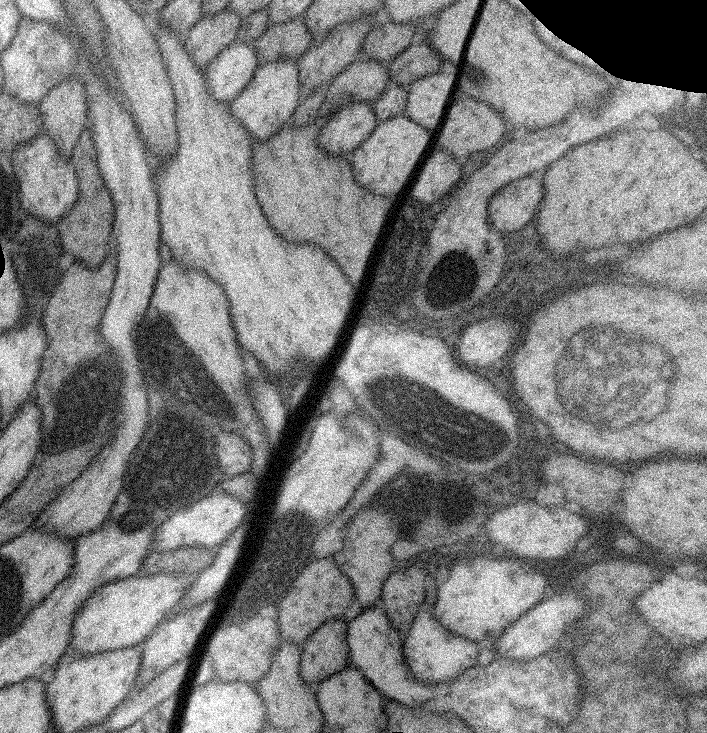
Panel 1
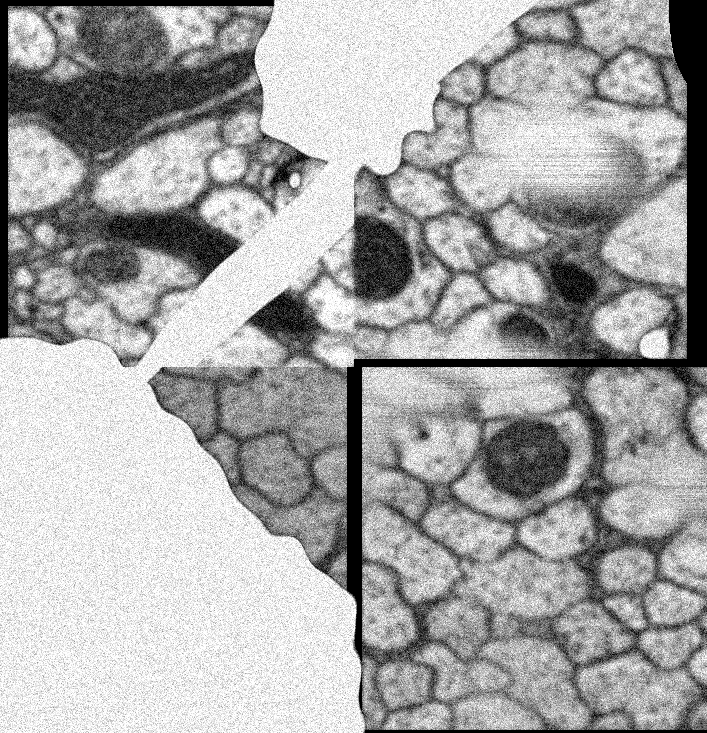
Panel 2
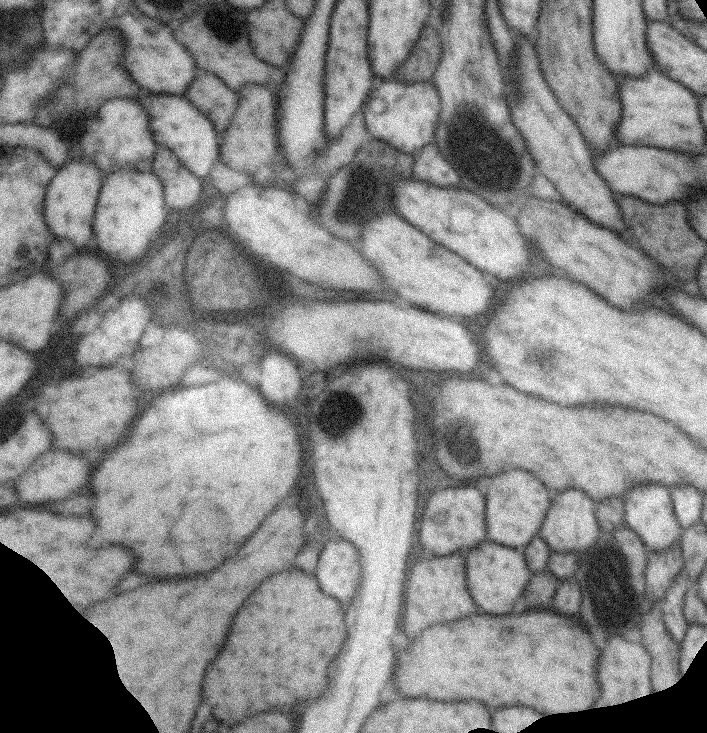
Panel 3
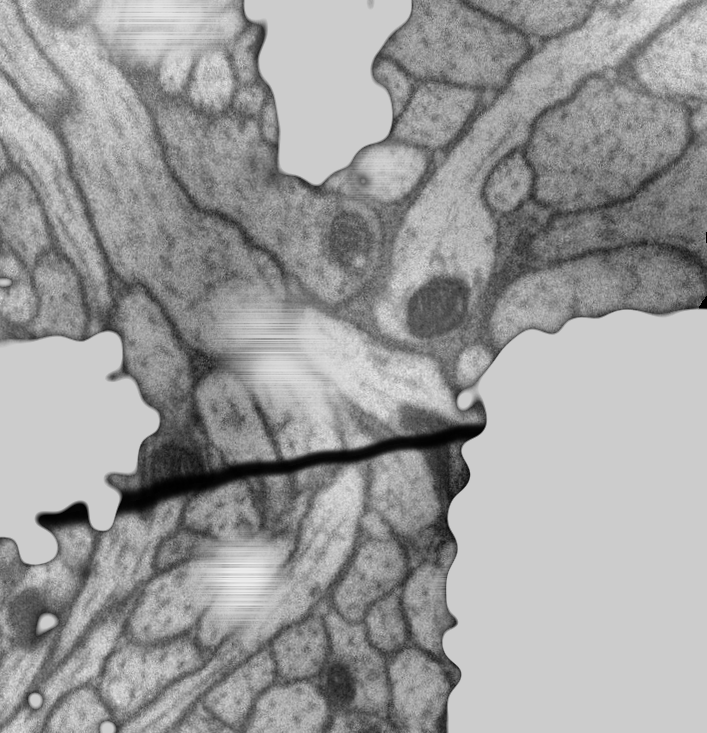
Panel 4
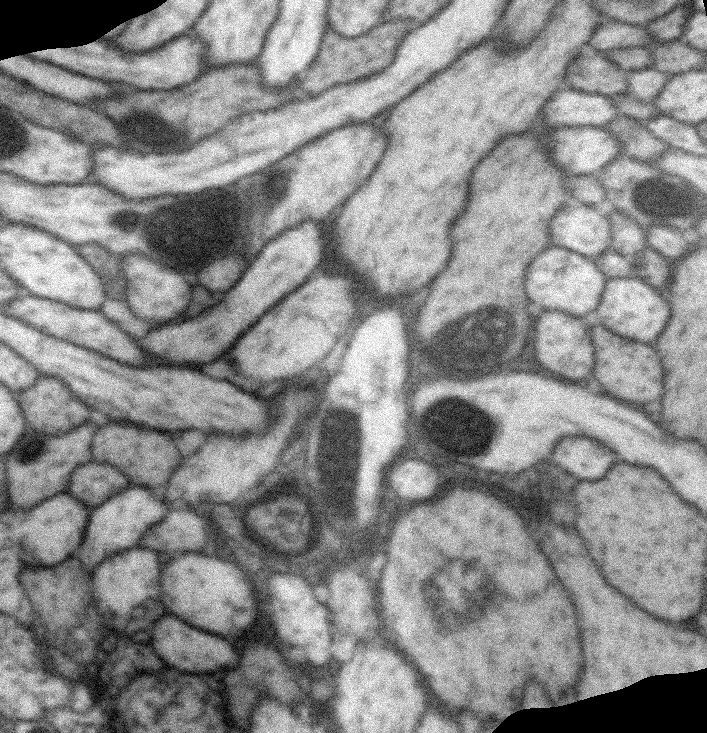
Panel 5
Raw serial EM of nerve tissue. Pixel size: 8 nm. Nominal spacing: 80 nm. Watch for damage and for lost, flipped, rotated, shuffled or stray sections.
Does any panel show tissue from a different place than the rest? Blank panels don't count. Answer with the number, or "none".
2

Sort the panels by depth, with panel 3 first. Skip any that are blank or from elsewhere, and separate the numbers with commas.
3, 4, 5, 1

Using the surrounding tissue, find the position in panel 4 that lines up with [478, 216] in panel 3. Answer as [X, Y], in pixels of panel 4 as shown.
[214, 425]

